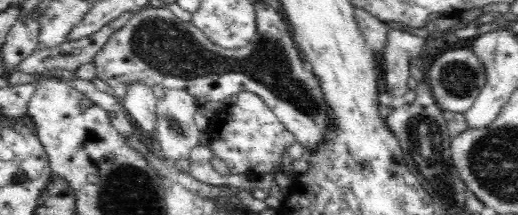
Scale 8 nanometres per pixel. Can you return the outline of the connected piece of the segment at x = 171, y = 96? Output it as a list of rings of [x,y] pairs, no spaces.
[[[164,89],[164,96],[156,103],[155,131],[160,150],[169,163],[188,159],[189,152],[199,144],[199,129],[195,124],[198,105],[195,98],[184,89]]]

